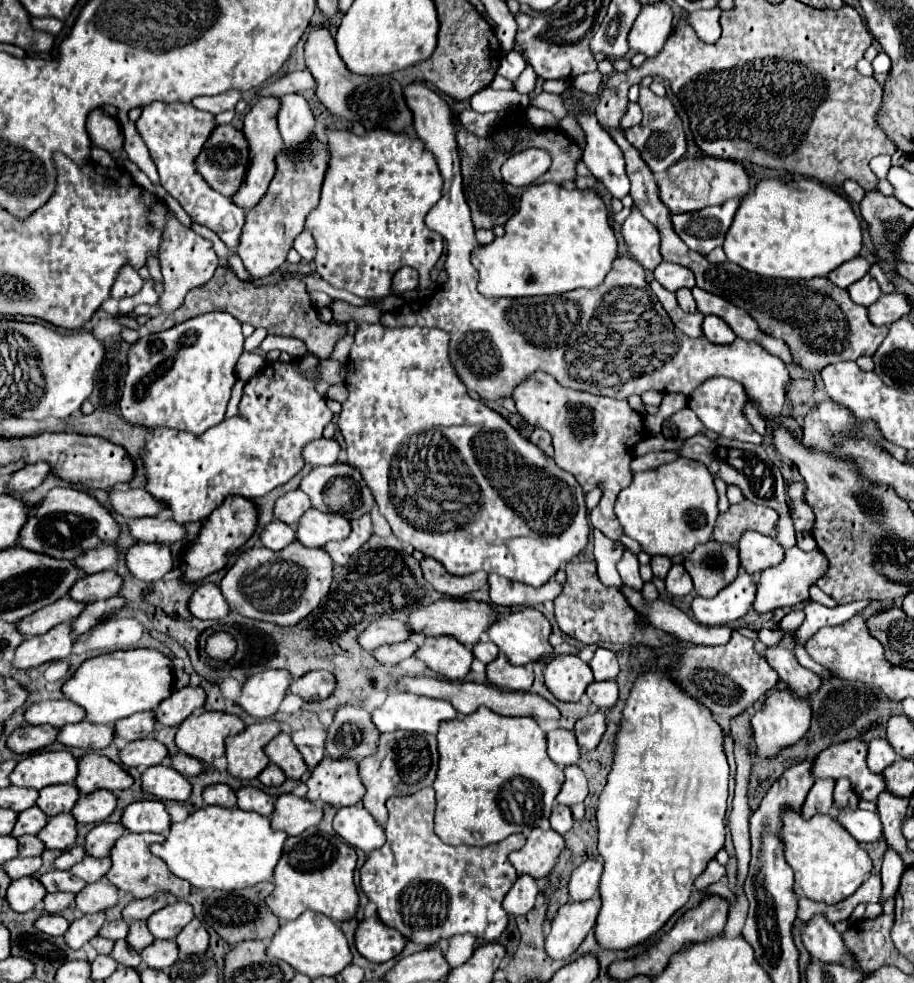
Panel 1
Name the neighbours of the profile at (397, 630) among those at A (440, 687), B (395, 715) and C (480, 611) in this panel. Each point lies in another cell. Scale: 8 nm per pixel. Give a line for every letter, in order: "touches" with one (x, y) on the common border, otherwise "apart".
A: apart
B: apart
C: touches (408, 628)

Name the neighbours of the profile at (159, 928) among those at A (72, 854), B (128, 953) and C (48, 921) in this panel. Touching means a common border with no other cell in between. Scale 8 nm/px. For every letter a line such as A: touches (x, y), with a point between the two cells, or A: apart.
A: apart
B: apart
C: apart

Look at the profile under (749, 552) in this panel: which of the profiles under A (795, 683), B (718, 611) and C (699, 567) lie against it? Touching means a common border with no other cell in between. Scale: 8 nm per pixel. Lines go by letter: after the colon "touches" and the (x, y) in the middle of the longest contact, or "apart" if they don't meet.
A: apart
B: touches (747, 573)
C: touches (739, 559)

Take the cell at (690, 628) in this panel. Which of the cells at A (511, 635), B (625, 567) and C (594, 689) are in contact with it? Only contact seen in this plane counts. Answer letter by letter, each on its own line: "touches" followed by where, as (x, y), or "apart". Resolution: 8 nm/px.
A: apart
B: touches (631, 587)
C: apart

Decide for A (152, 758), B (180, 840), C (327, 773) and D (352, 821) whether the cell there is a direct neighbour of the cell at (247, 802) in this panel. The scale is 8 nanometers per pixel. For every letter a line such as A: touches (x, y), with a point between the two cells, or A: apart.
A: apart
B: touches (252, 811)
C: apart
D: apart

